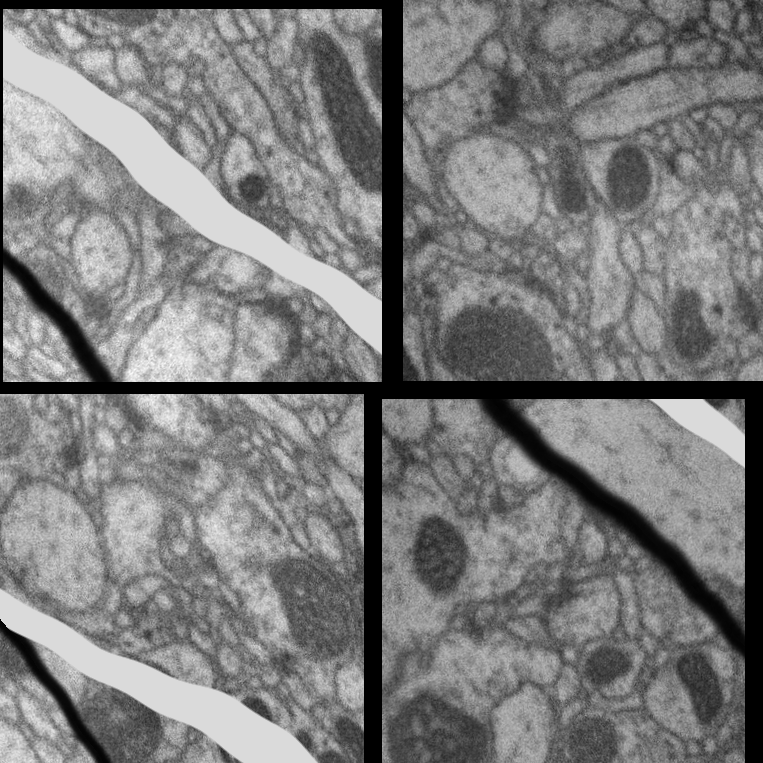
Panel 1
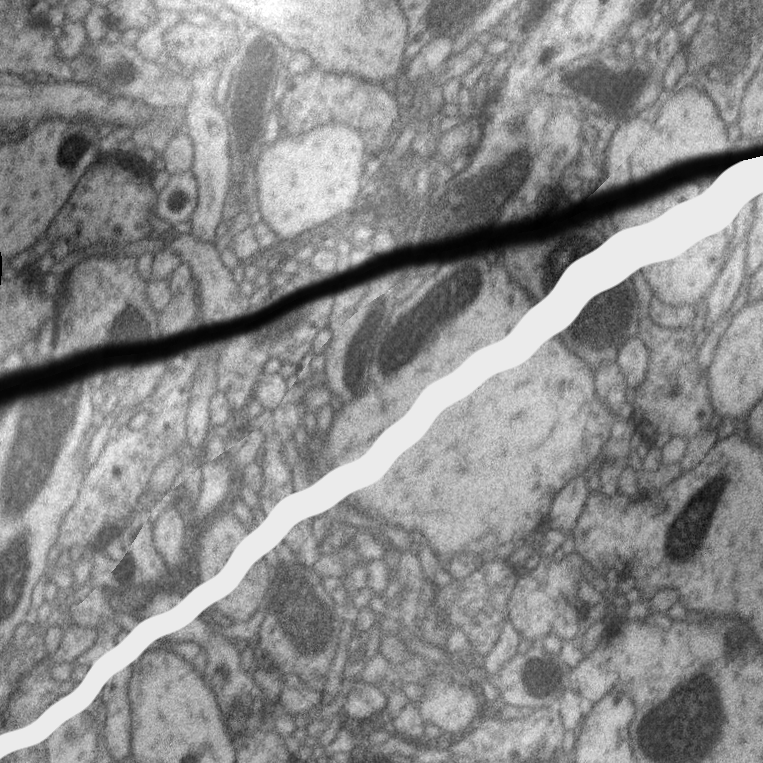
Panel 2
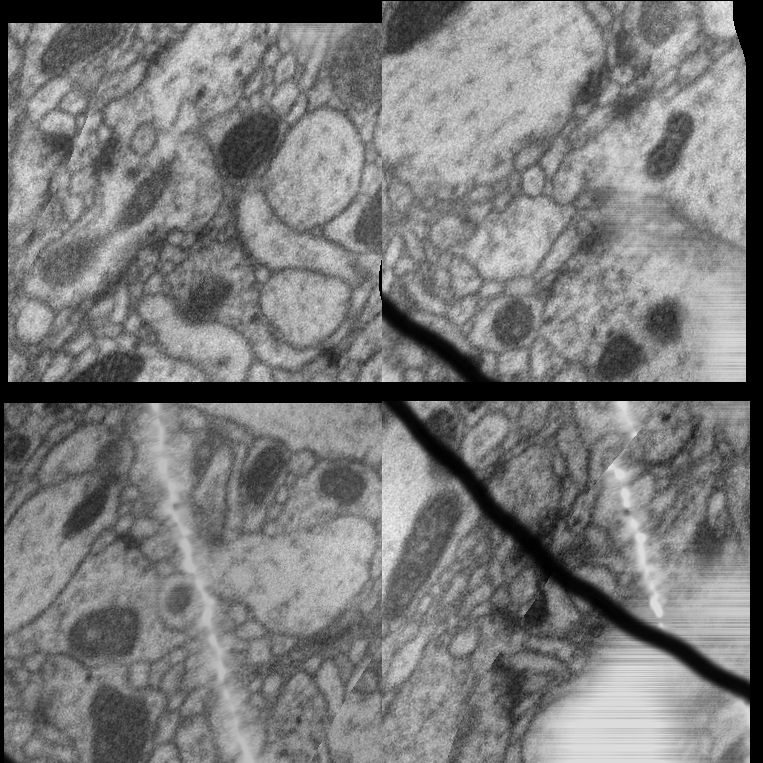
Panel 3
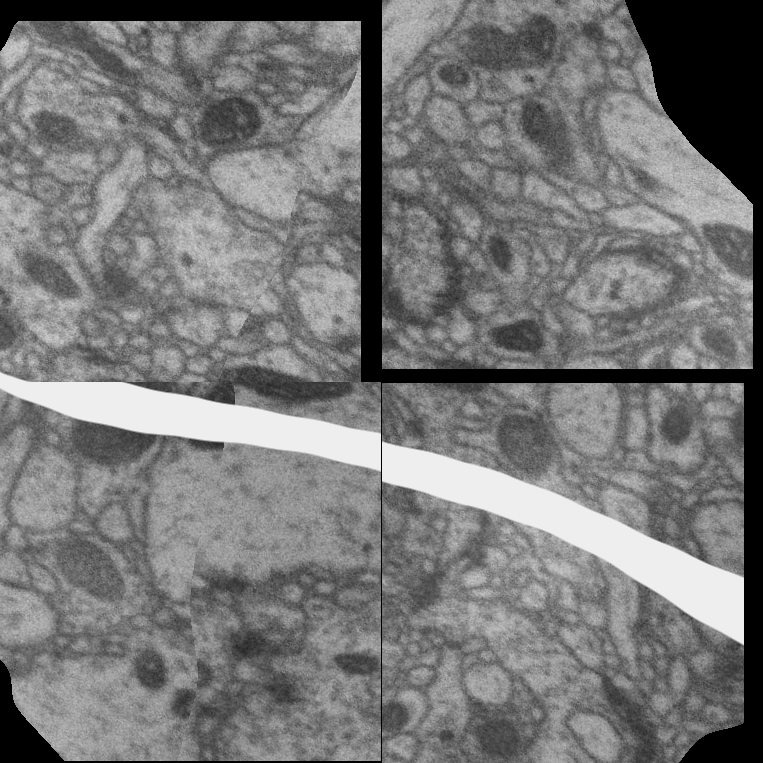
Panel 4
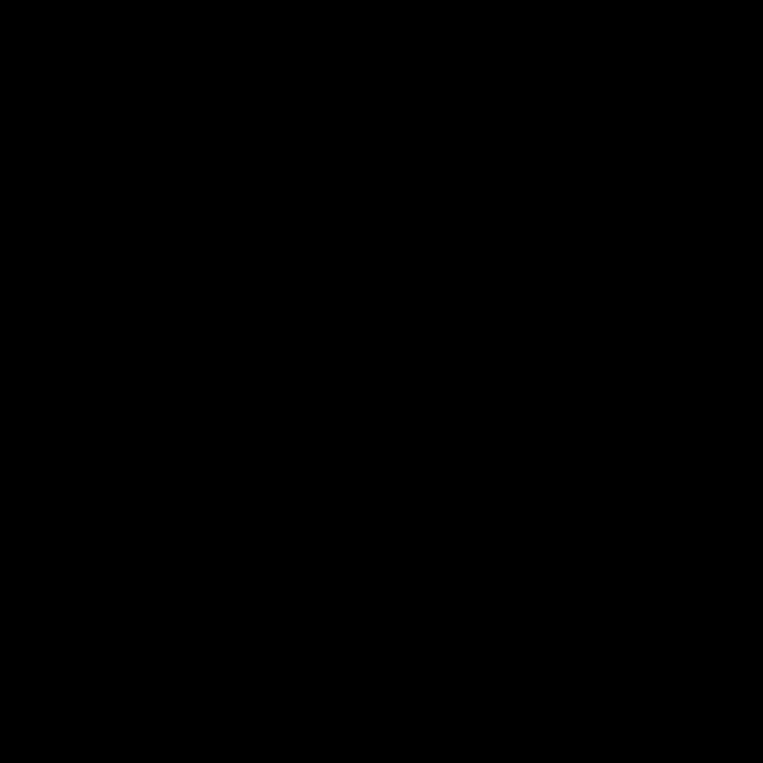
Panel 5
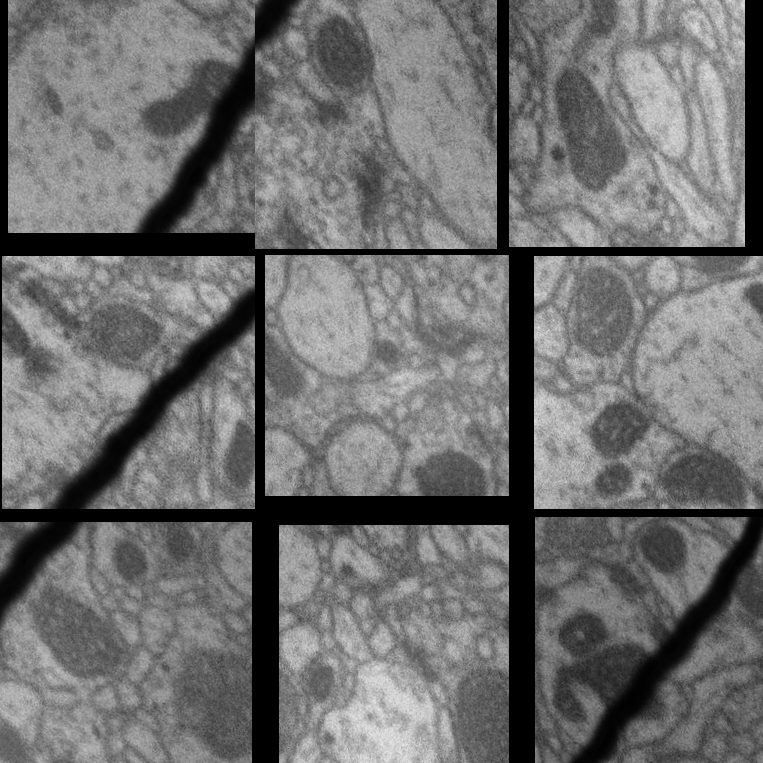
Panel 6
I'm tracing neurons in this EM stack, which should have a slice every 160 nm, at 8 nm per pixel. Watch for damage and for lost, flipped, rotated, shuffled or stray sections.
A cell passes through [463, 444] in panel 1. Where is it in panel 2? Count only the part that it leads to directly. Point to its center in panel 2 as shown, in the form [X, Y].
[675, 400]

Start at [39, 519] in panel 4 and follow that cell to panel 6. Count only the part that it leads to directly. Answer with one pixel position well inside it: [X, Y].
[362, 462]

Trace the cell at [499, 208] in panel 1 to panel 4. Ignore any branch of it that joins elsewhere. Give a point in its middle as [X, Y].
[330, 142]

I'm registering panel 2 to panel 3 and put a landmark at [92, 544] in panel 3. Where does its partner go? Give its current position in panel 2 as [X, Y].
[98, 152]

